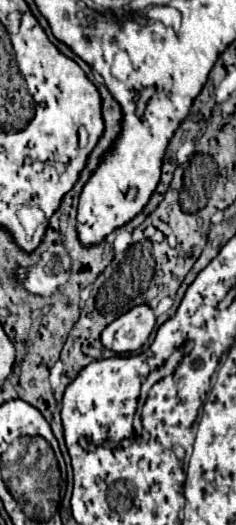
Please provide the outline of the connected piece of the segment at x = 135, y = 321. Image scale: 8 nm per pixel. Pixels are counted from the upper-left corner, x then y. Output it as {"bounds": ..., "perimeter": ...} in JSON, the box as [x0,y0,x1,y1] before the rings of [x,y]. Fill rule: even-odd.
{"bounds":[102,305,156,353],"perimeter":[[[148,305],[134,307],[132,311],[116,319],[116,323],[110,323],[104,329],[102,343],[114,353],[138,351],[148,341],[154,325],[156,317]]]}

